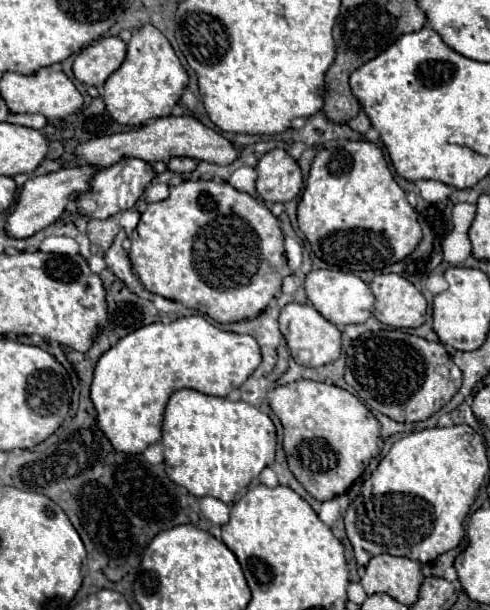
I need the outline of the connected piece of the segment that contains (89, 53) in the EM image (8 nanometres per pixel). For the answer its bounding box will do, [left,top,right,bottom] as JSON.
[73,36,127,86]

